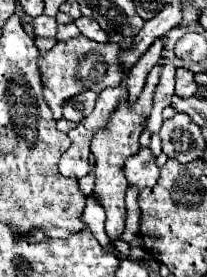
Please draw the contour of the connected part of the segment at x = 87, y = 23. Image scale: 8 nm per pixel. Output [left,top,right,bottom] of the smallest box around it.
[75,18,109,42]

